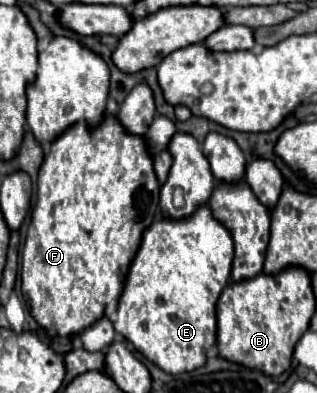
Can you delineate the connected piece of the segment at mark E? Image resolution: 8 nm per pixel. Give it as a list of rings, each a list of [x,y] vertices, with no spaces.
[[[198,207],[192,217],[182,221],[154,221],[154,225],[144,233],[142,245],[130,265],[120,303],[108,305],[106,317],[112,321],[116,333],[166,373],[176,375],[194,371],[206,363],[204,349],[216,343],[216,301],[228,285],[232,259],[234,241],[228,229],[212,217],[208,207]]]

